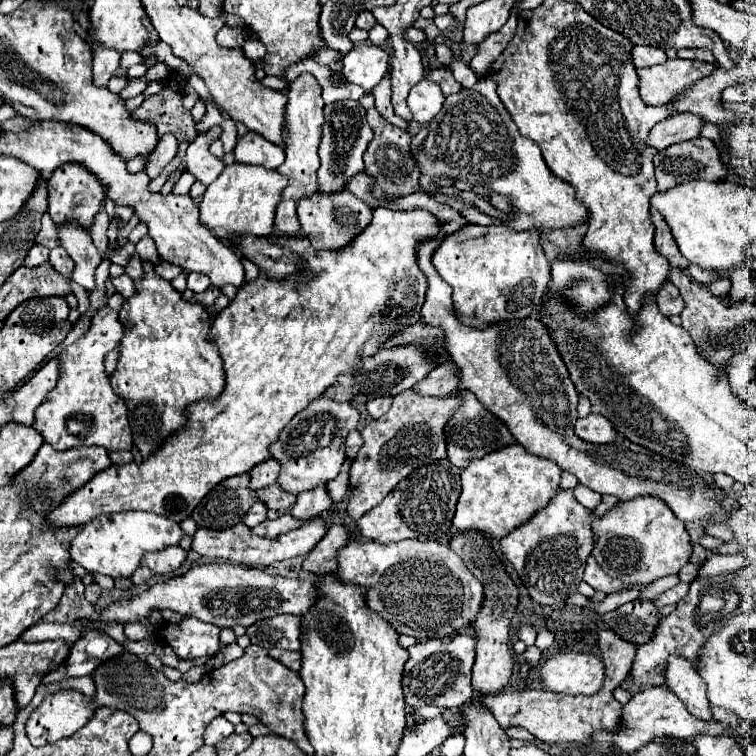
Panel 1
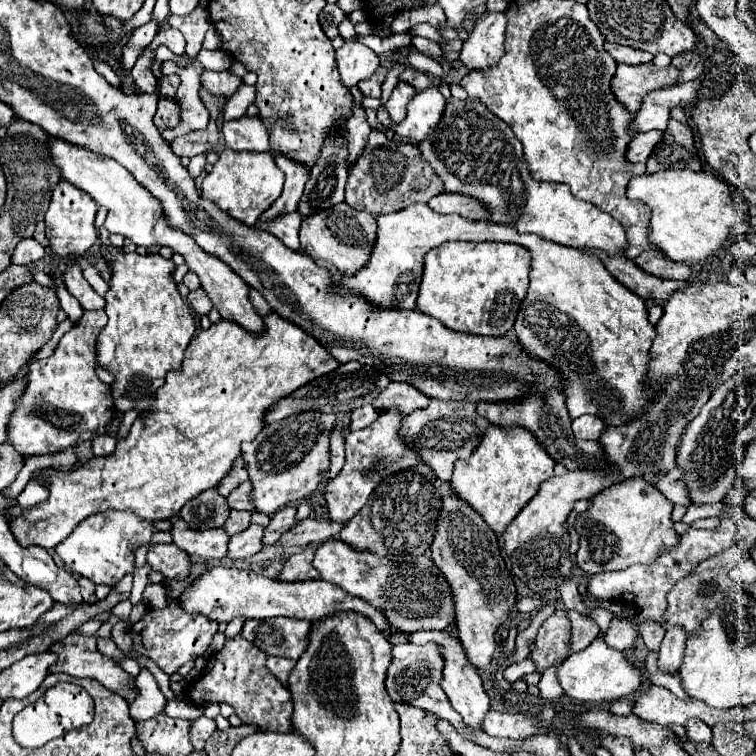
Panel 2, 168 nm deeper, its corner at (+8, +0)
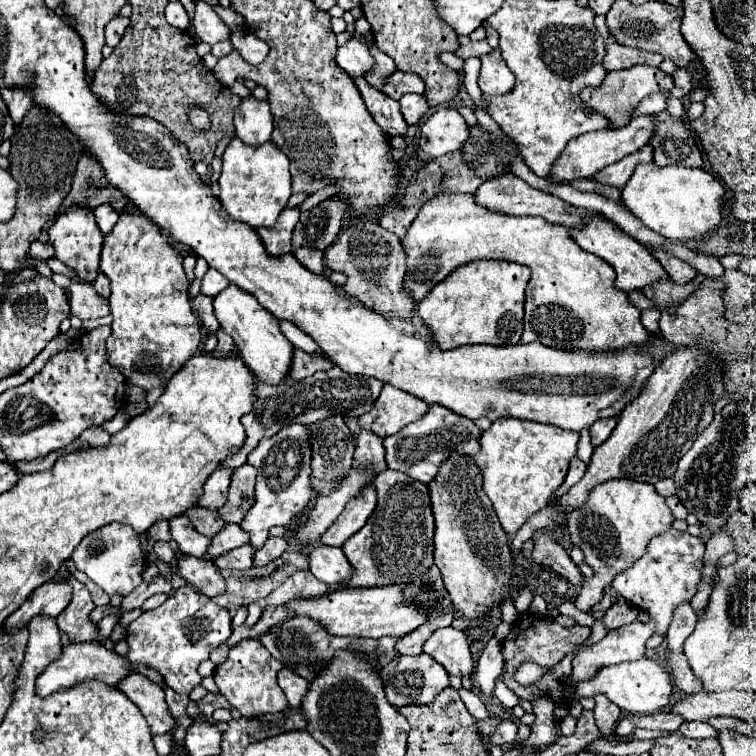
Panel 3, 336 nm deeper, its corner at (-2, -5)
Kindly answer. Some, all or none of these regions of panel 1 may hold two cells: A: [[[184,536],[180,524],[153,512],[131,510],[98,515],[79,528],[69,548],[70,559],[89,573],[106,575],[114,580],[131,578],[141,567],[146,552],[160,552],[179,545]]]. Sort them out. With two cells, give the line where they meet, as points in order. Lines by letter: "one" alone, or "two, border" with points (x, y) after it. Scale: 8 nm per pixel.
A: one

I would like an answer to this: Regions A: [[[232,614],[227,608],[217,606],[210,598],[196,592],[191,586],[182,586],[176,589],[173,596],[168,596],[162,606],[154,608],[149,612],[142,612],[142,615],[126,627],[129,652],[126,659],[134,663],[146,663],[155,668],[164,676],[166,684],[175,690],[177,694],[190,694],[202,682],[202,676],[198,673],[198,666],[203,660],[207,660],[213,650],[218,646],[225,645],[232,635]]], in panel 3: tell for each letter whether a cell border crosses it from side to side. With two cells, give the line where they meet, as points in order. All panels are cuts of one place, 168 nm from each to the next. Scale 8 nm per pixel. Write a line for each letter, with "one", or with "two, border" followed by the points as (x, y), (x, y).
A: one

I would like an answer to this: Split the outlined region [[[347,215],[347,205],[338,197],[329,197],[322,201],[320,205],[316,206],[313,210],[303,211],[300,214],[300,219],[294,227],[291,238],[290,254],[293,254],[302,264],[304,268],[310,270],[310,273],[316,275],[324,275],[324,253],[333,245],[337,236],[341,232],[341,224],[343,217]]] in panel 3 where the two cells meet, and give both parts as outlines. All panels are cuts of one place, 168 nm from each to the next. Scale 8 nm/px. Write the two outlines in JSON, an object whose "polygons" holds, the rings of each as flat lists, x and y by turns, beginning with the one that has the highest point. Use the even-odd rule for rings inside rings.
{"polygons":[[[329,197,313,210,301,212,292,233,289,253,295,254,302,247,325,253,339,236,345,215,347,215,347,205,338,197]],[[302,247,293,254,298,260,298,263,302,264,304,268,310,270,310,273,316,275,324,275,324,253,321,250,314,250,309,247]]]}

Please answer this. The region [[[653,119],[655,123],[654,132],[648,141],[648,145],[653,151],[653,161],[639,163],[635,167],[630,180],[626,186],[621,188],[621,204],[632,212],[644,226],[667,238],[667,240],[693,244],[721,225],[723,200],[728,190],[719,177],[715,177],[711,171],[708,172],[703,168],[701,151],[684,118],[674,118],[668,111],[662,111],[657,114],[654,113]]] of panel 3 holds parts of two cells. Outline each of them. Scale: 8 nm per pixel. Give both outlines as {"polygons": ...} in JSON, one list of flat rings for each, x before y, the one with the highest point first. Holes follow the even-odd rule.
{"polygons":[[[662,111,654,113,653,119,654,132,648,145,653,151,655,165,678,164,687,168,704,166,699,146,684,118,674,118,668,111]],[[654,161,639,163,626,186,620,191,621,204,638,220,667,240,693,244,711,233,723,221,723,200,727,193,719,177,701,168,678,164,655,165]]]}

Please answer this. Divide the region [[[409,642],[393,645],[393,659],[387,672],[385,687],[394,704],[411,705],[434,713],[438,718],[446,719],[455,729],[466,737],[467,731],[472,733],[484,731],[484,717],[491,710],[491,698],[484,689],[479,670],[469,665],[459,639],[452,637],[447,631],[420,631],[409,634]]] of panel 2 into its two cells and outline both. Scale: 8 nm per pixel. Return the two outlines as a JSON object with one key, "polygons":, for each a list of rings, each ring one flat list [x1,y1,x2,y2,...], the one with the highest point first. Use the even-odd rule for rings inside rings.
{"polygons":[[[420,631,409,634,409,643,415,645,426,645,428,642,437,643,441,646,444,655,444,672,441,682,445,696,449,699,449,705,461,715,461,722,465,724,466,731,472,733,484,731,484,717,491,710,491,698,488,696,487,689,484,689,479,670,469,665,464,654,463,647,459,639,452,637,447,631]],[[428,642,426,645,400,643,393,645,392,655,385,687,394,704,411,705,411,707,434,713,438,718,449,721,462,734,462,737,466,737,467,731,465,724,461,722,461,715,449,705,449,699,441,686,445,664,441,646,433,642]]]}

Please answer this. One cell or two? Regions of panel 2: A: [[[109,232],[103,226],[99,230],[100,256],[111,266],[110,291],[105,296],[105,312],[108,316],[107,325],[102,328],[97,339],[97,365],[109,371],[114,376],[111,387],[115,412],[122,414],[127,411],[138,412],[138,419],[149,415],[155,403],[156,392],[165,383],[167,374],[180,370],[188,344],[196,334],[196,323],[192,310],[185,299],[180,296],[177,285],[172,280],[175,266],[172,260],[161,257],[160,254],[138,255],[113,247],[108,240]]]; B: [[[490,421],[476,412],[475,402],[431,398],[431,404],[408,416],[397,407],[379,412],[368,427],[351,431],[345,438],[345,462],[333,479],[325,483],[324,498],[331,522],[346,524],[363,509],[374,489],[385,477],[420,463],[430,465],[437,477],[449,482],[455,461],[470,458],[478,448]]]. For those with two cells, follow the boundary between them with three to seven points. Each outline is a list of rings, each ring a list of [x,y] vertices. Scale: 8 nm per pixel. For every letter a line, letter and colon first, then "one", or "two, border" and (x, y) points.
A: one
B: two, border (406, 416), (402, 422), (401, 435), (417, 452), (423, 462)

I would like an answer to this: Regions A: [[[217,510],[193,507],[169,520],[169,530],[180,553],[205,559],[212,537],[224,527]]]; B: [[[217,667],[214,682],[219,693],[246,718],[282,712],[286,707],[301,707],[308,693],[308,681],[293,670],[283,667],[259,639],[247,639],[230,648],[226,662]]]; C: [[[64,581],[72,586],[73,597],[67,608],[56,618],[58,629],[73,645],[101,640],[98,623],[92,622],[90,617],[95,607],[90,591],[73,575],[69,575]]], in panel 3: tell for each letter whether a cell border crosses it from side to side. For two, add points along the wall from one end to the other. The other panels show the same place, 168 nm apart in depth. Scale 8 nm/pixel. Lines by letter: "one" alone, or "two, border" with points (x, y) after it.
A: two, border (185, 513), (190, 523), (198, 532), (211, 538)
B: two, border (282, 666), (277, 672), (276, 680), (289, 706)
C: one

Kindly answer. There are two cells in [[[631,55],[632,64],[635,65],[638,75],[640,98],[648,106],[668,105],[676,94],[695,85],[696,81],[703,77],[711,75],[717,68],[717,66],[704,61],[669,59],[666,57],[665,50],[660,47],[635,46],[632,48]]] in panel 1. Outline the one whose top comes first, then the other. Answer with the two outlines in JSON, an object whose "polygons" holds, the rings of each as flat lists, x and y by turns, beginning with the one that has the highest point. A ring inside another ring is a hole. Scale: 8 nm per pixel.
{"polygons":[[[635,46,632,48,631,55,635,68,651,67,651,65,665,63,669,59,666,57,665,50,660,47]],[[668,59,651,67,636,68,640,98,648,106,668,105,676,94,695,85,717,66,704,61]]]}

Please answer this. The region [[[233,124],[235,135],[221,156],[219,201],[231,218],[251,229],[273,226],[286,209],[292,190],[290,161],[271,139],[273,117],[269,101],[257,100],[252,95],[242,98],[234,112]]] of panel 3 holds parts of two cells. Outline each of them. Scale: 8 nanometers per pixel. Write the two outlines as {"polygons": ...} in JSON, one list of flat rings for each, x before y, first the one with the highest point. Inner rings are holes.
{"polygons":[[[254,96,242,98,241,103,234,112,233,124,235,126,235,135,249,146,259,146,271,139,273,131,273,117,269,101,257,100]],[[236,135,231,140,221,156,223,166,218,179,223,210,251,229,273,226,292,195,290,161,272,139,259,146,249,146]]]}

